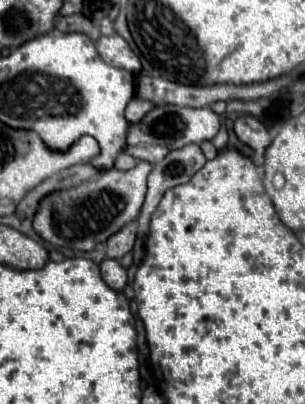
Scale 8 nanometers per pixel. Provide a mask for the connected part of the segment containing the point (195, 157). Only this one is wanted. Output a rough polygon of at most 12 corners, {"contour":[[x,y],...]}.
{"contour":[[198,145],[152,165],[138,219],[146,231],[166,189],[188,183],[206,165]]}

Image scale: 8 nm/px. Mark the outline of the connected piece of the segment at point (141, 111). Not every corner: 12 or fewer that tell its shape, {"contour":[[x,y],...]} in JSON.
{"contour":[[132,99],[126,107],[128,123],[138,123],[156,105],[144,99]]}

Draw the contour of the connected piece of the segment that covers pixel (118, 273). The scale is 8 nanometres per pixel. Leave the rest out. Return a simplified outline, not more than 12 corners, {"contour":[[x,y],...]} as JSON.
{"contour":[[114,259],[100,263],[102,279],[114,291],[126,287],[126,269]]}

